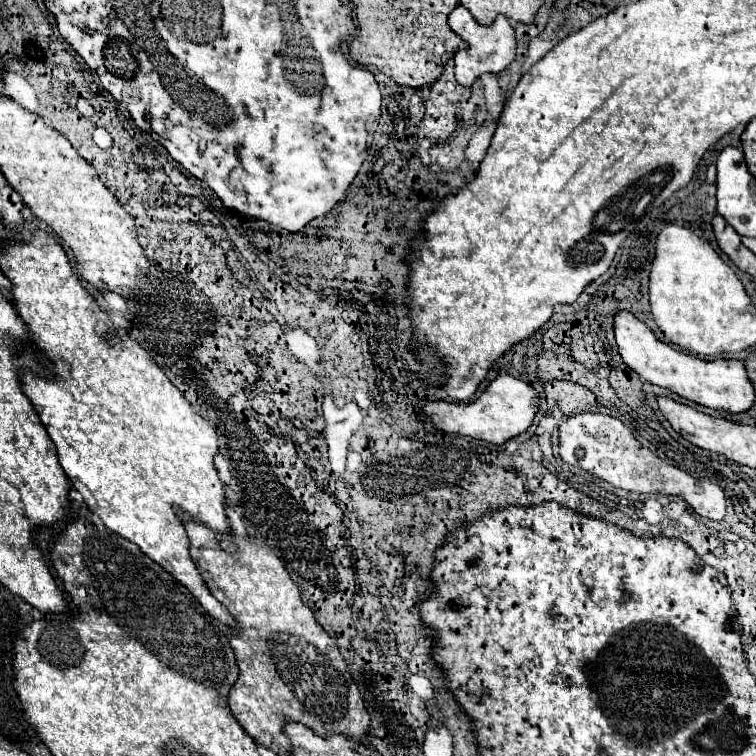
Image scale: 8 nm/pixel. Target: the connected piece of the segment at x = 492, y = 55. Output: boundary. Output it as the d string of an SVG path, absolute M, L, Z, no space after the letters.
M457 5L449 15L449 27L467 43L467 49L455 55L455 79L459 85L471 87L483 73L501 73L515 61L515 31L507 17L499 17L493 25L483 27L463 5Z

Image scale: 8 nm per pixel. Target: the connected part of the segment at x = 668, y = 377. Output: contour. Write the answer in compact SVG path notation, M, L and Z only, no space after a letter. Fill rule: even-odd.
M621 311L615 315L615 339L619 345L619 355L623 361L641 375L641 379L665 387L687 401L699 403L703 407L725 411L725 413L743 413L749 411L755 403L755 391L745 375L745 365L739 359L717 359L717 361L703 361L691 357L683 351L671 349L667 343L659 341L655 333L639 321L635 315Z

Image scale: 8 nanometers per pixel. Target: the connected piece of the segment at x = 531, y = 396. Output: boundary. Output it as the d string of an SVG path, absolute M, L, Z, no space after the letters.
M497 375L497 379L491 381L489 387L481 393L481 397L471 403L435 401L425 407L425 413L429 415L431 423L437 429L447 433L469 435L473 439L481 439L493 445L503 445L505 441L525 433L531 427L537 411L539 411L537 391L529 383L509 375Z

